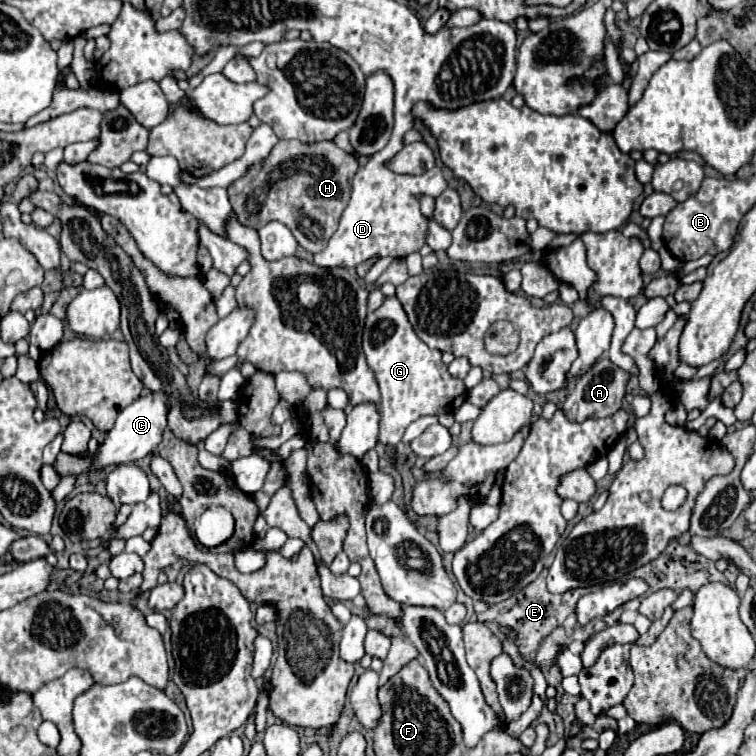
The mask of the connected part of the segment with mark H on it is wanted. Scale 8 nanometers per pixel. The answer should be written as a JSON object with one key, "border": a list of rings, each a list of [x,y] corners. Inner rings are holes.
{"border":[[[278,141],[262,165],[256,163],[248,167],[246,175],[228,187],[228,197],[242,225],[260,229],[270,221],[280,221],[306,251],[318,253],[338,229],[352,193],[352,179],[350,153],[336,147],[334,141]]]}

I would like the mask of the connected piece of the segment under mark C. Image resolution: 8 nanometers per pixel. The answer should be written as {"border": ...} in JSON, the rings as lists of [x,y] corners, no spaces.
{"border":[[[146,393],[144,397],[136,399],[132,405],[128,405],[116,419],[116,425],[114,429],[106,435],[106,441],[98,447],[98,453],[96,455],[90,455],[86,459],[80,459],[80,457],[70,457],[66,453],[60,453],[58,455],[58,461],[54,465],[54,469],[64,477],[68,473],[84,473],[92,467],[106,467],[106,465],[120,465],[120,463],[132,463],[132,461],[138,461],[138,459],[144,459],[146,455],[154,453],[156,447],[160,445],[162,441],[162,433],[168,425],[168,411],[170,411],[170,405],[168,405],[168,393]]]}

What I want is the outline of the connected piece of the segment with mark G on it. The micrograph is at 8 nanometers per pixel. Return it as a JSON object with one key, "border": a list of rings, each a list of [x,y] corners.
{"border":[[[386,297],[384,303],[368,313],[364,323],[362,347],[368,367],[374,371],[376,383],[382,393],[380,403],[380,441],[384,445],[396,445],[402,439],[404,429],[424,415],[454,413],[466,399],[466,385],[450,377],[442,363],[442,353],[430,349],[420,341],[408,323],[408,317],[396,297]]]}

